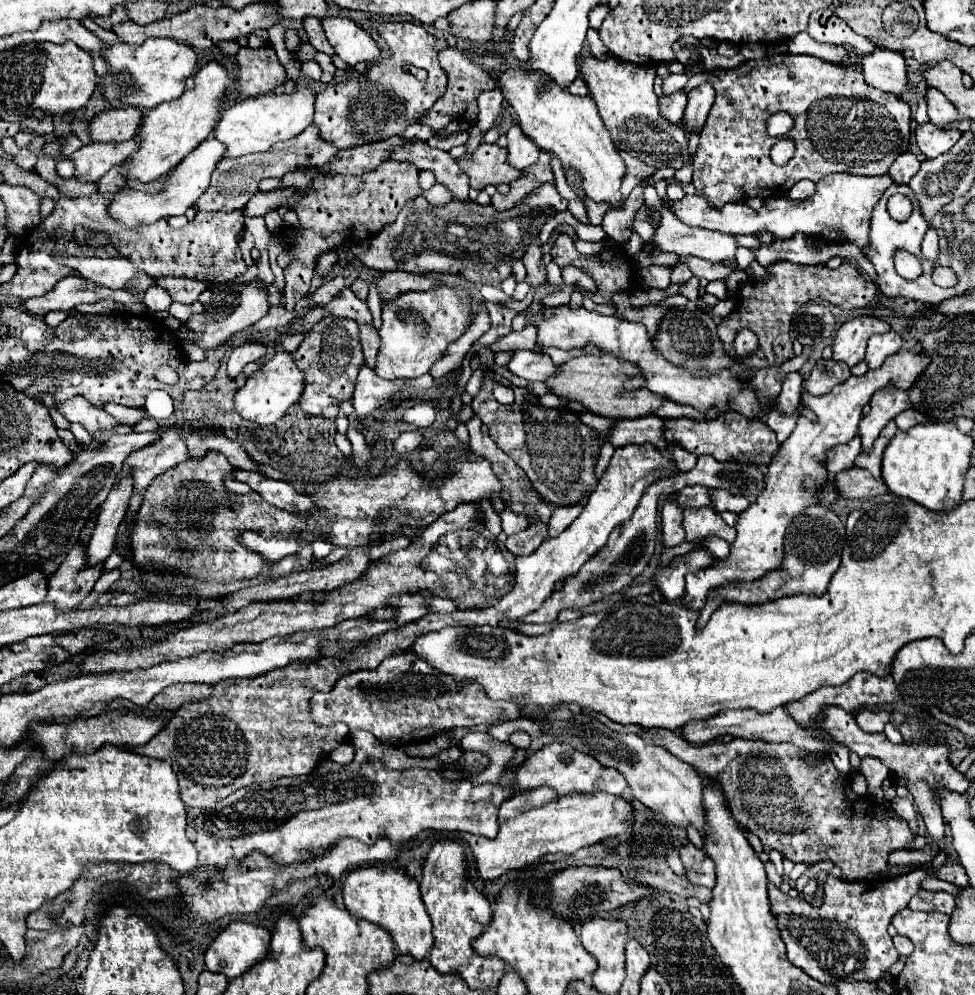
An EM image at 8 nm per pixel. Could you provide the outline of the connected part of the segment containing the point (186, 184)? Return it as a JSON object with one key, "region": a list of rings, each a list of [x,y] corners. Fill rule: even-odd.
{"region":[[[208,137],[200,147],[196,147],[168,177],[168,183],[164,187],[162,193],[158,195],[146,195],[142,191],[134,191],[134,189],[120,189],[110,205],[110,215],[114,219],[118,219],[120,223],[126,223],[126,227],[134,227],[134,225],[148,225],[154,223],[162,217],[172,217],[172,215],[184,215],[188,207],[192,207],[196,203],[196,199],[202,195],[202,191],[208,189],[210,185],[210,177],[214,173],[214,169],[218,167],[218,163],[224,159],[226,153],[226,145],[220,143],[214,137]]]}

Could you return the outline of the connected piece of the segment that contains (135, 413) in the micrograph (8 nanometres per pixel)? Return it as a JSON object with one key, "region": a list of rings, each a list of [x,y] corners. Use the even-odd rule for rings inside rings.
{"region":[[[106,405],[104,411],[108,411],[110,415],[114,415],[118,419],[118,423],[122,425],[136,425],[138,421],[142,421],[144,417],[148,417],[146,409],[130,409],[130,407],[124,407],[124,405]]]}

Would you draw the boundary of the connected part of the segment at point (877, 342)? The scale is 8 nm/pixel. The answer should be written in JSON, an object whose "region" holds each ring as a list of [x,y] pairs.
{"region":[[[890,329],[888,333],[882,335],[872,335],[868,341],[868,349],[866,349],[866,363],[870,369],[876,369],[884,363],[884,359],[888,355],[898,353],[902,347],[902,337]]]}

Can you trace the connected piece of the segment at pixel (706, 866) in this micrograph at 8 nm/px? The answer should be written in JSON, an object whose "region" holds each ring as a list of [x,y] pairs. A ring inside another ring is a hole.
{"region":[[[706,857],[704,863],[700,863],[692,869],[686,869],[686,875],[688,875],[690,883],[694,883],[694,885],[704,885],[708,889],[712,889],[716,885],[716,865],[710,857]]]}

